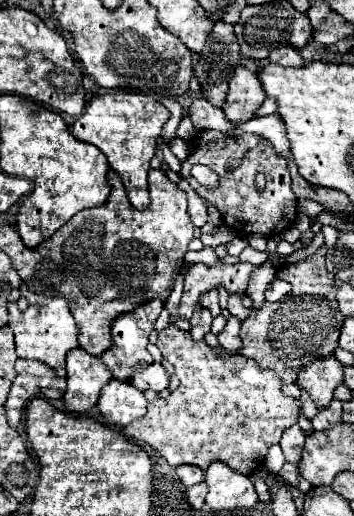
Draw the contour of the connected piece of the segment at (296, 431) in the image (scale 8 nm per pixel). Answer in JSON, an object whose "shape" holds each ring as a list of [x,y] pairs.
{"shape":[[[298,424],[290,426],[282,434],[280,446],[282,446],[282,452],[286,456],[286,462],[292,462],[292,464],[300,462],[300,456],[302,456],[302,450],[304,450],[304,440],[306,440],[306,432]]]}

